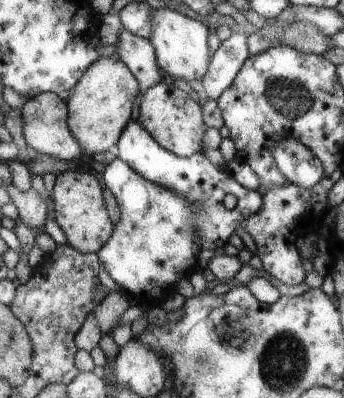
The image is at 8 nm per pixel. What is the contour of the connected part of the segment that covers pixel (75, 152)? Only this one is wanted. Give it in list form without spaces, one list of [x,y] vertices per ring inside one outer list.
[[[41,93],[30,98],[21,108],[23,138],[32,153],[41,152],[59,160],[75,160],[85,156],[70,131],[69,106],[55,93]]]

